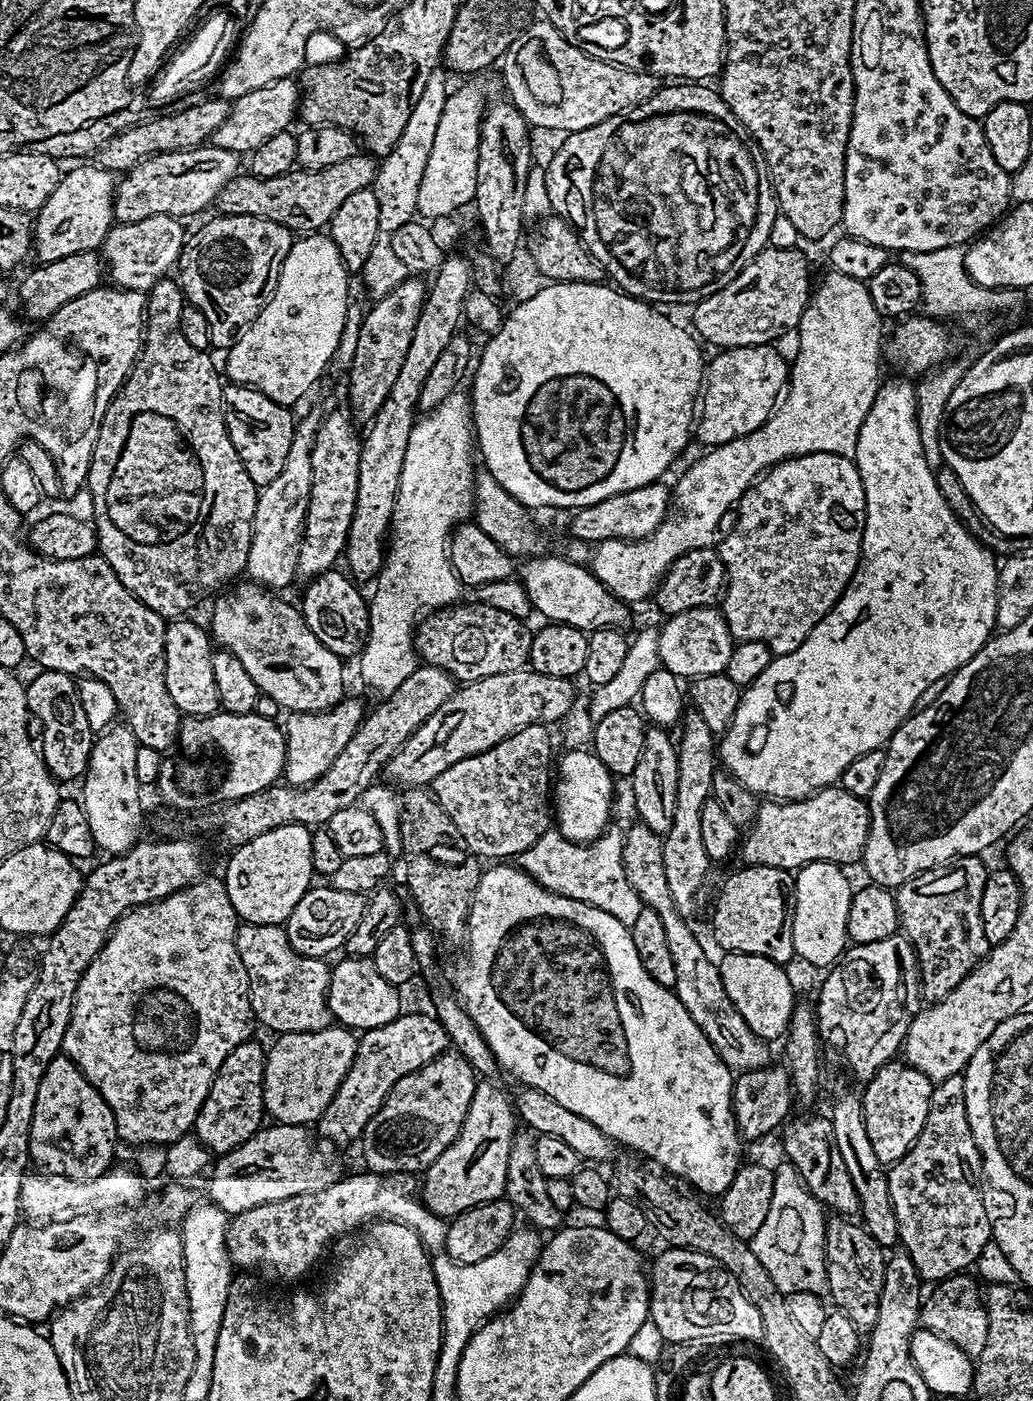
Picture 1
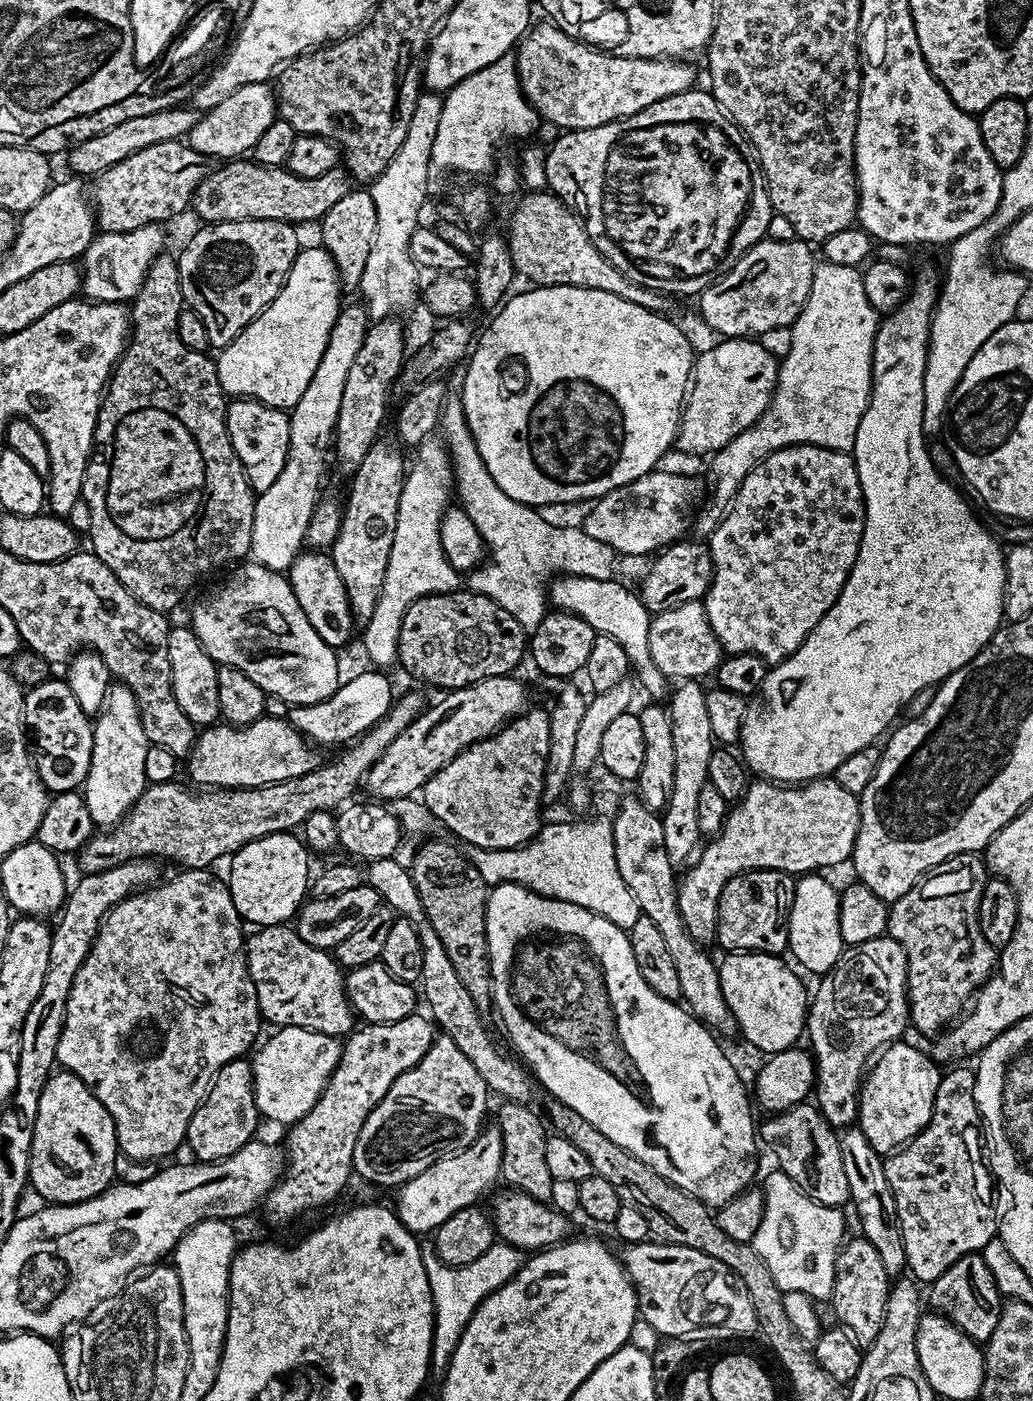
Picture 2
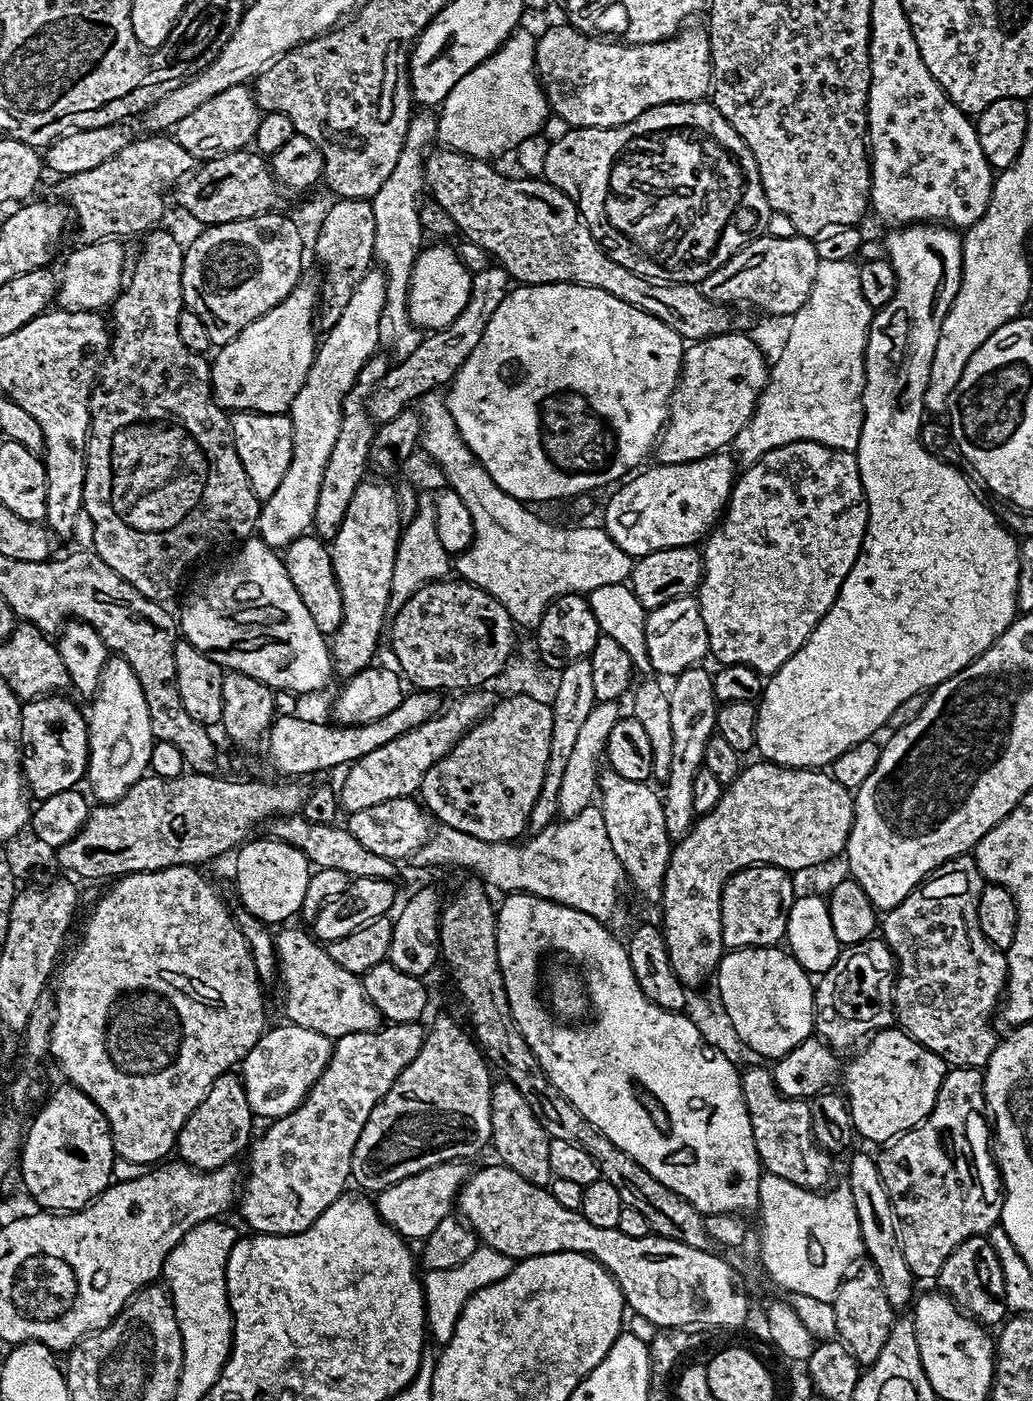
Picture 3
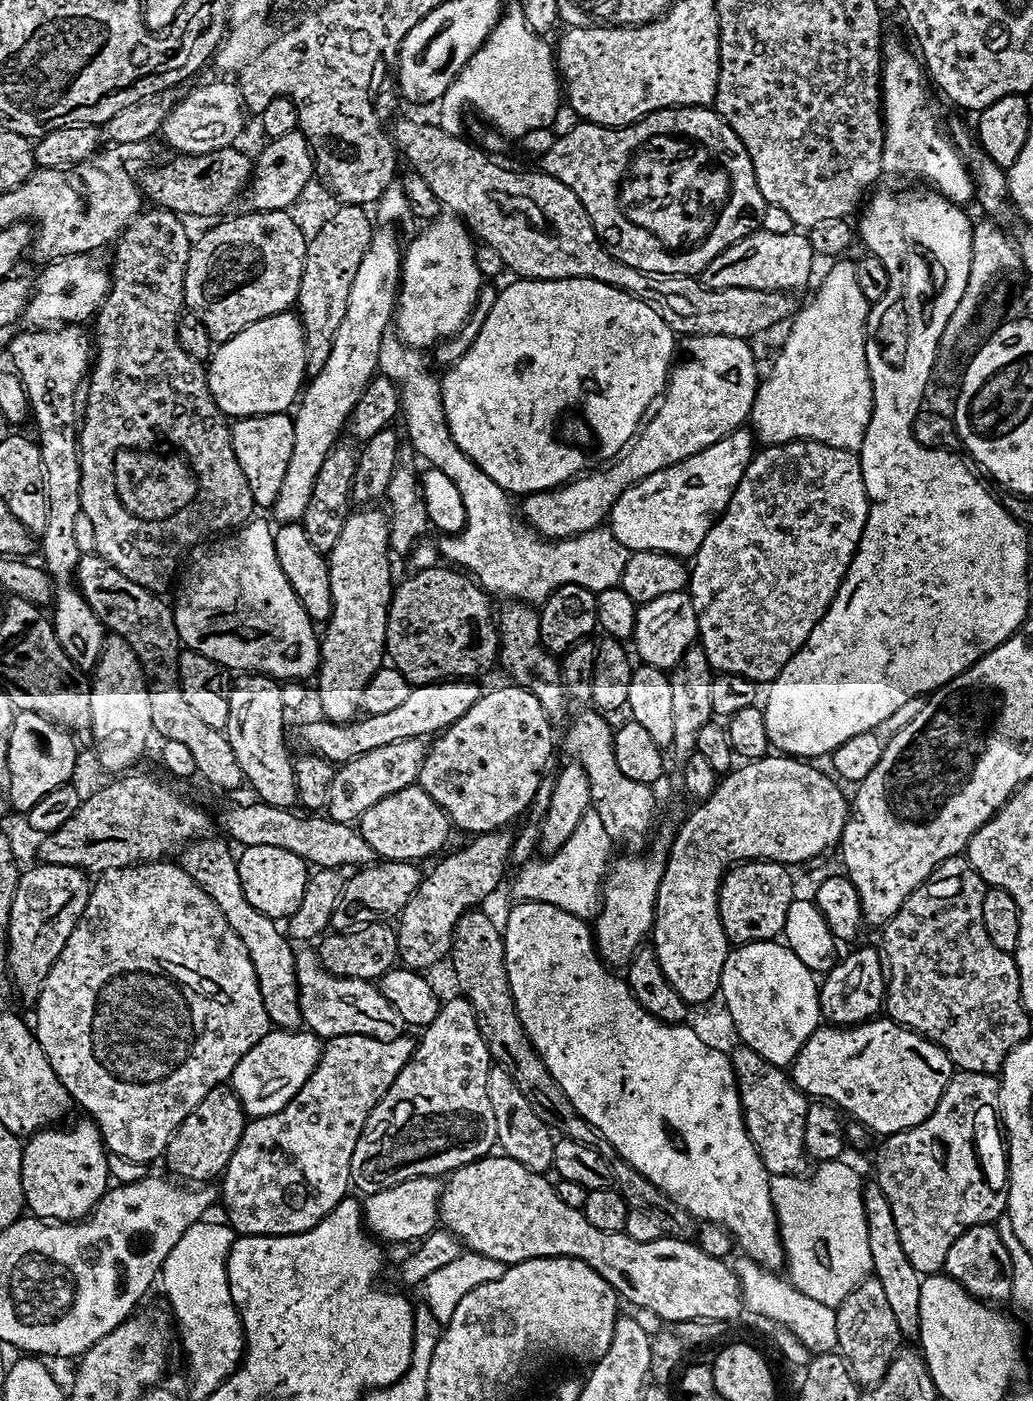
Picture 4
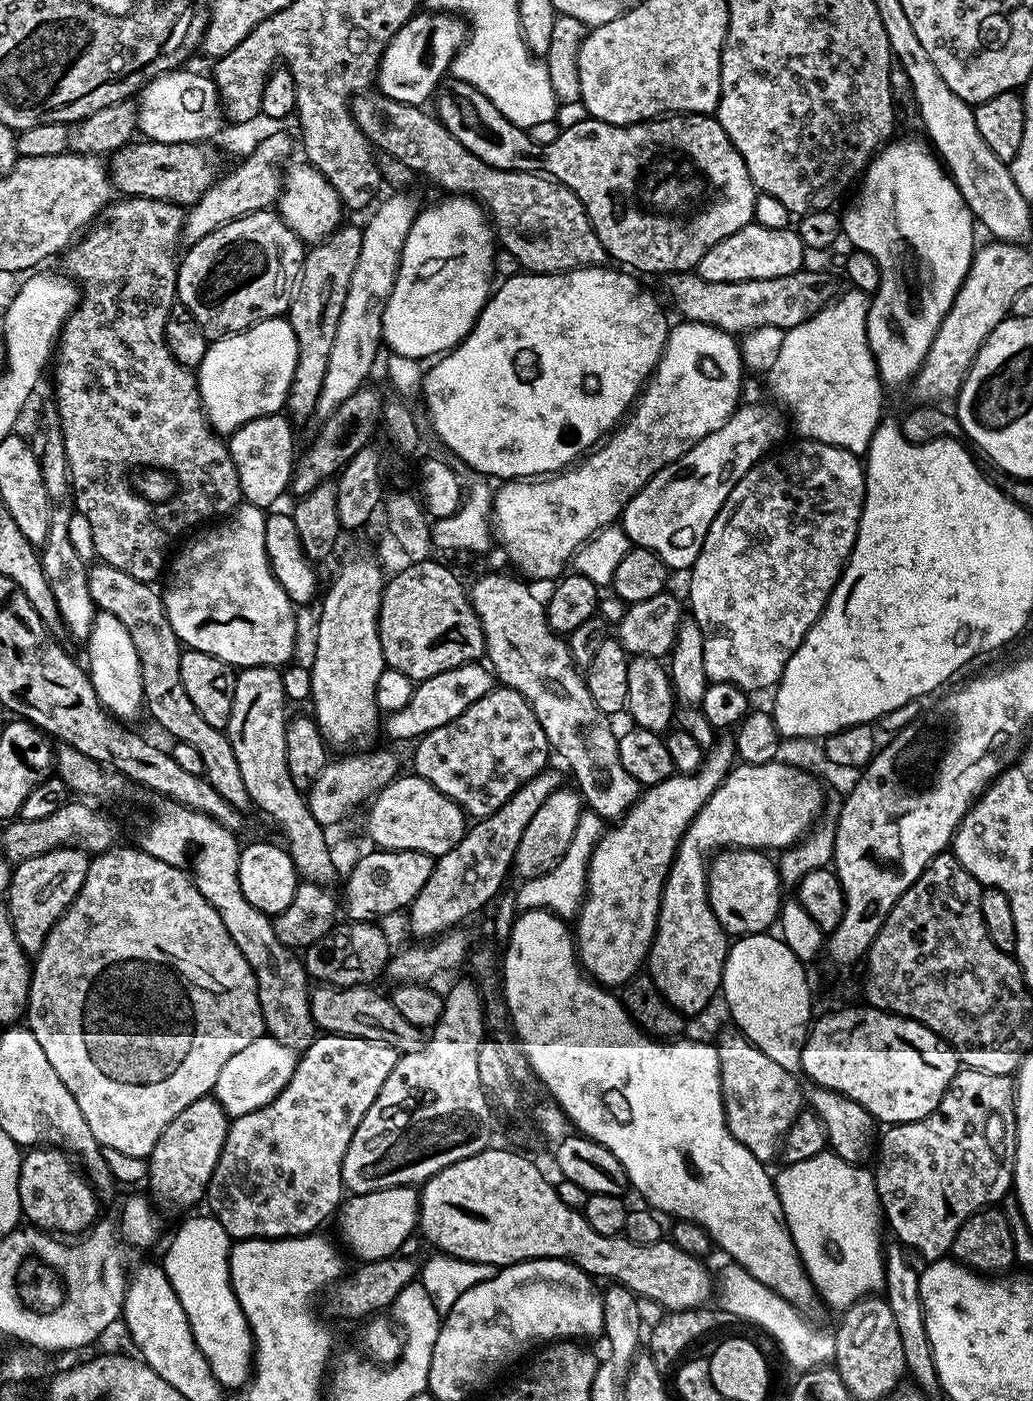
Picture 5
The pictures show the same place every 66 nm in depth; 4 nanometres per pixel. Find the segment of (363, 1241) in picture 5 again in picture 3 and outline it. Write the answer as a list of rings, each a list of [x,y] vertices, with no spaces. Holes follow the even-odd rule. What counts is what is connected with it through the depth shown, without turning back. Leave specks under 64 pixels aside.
[[[460,1162],[439,1164],[438,1166],[430,1166],[410,1178],[402,1178],[402,1182],[394,1182],[375,1197],[374,1203],[376,1209],[380,1211],[380,1217],[401,1236],[411,1238],[413,1241],[416,1239],[416,1242],[423,1241],[425,1236],[432,1233],[434,1226],[438,1226],[438,1222],[442,1222],[442,1218],[446,1218],[453,1211],[454,1201],[457,1199],[466,1179],[464,1167],[465,1165]]]

